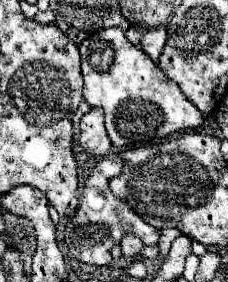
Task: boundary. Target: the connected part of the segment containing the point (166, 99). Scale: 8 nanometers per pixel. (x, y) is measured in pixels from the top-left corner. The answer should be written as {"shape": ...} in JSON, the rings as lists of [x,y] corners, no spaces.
{"shape":[[[104,28],[88,36],[80,44],[84,100],[102,108],[106,130],[116,148],[134,148],[146,140],[166,138],[178,130],[194,130],[204,126],[204,114],[182,94],[178,84],[170,80],[156,62],[140,48],[130,44],[120,28]]]}

